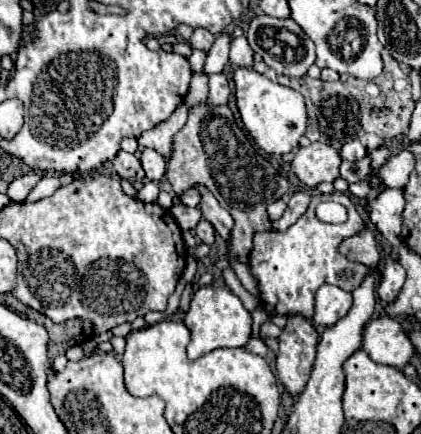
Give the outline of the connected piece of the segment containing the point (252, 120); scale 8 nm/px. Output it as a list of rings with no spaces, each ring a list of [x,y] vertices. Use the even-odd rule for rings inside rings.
[[[238,67],[234,71],[236,81],[236,101],[242,115],[242,123],[254,141],[270,155],[284,155],[298,147],[300,137],[306,133],[308,117],[306,117],[306,103],[304,97],[280,83],[274,83],[260,75],[254,69]]]

